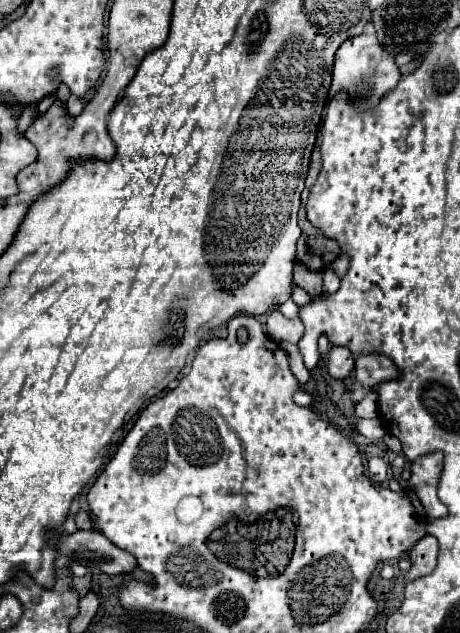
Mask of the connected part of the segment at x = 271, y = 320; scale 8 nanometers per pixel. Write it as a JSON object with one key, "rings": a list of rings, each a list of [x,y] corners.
{"rings":[[[277,311],[269,313],[267,323],[265,323],[267,337],[271,337],[277,343],[279,343],[279,339],[285,339],[285,341],[291,341],[291,343],[299,343],[299,339],[303,337],[303,331],[305,331],[305,325],[299,319],[285,319]]]}

